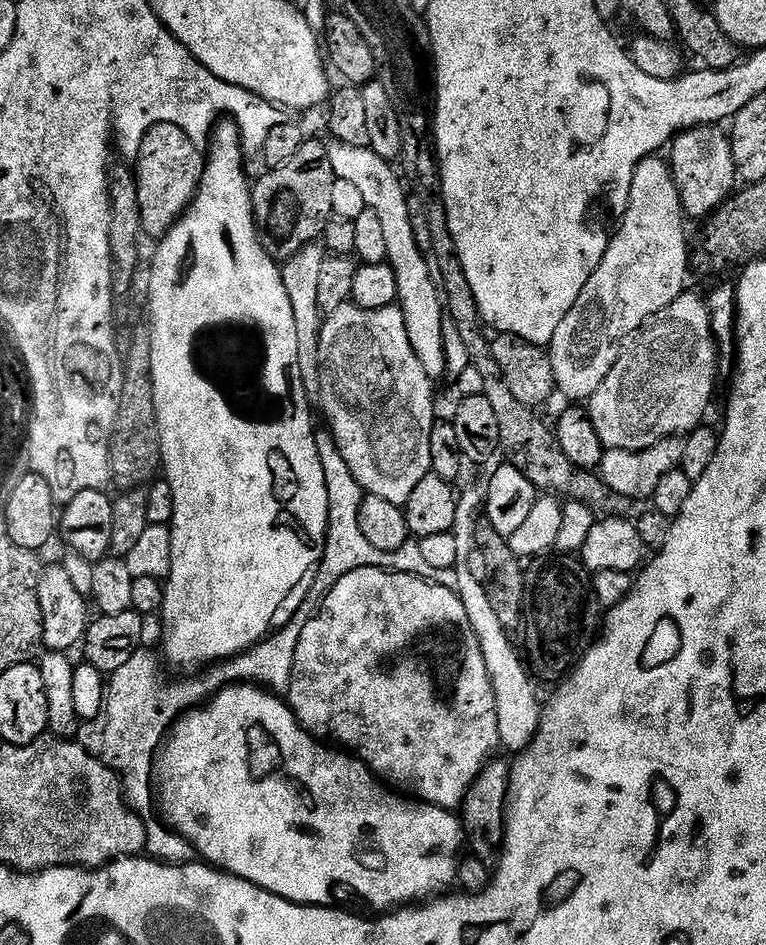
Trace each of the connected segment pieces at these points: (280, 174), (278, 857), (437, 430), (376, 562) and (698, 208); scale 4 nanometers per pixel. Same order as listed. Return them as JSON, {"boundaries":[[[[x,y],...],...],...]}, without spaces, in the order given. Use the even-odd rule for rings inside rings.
{"boundaries":[[[[305,139],[302,150],[294,154],[286,166],[263,173],[260,181],[251,185],[252,209],[260,234],[260,245],[272,259],[283,262],[294,258],[304,248],[315,245],[333,219],[330,201],[334,182],[334,166],[330,166],[328,144]]],[[[247,682],[229,684],[228,687],[221,688],[211,700],[184,713],[172,725],[170,735],[162,748],[162,759],[158,764],[158,788],[159,784],[158,808],[160,804],[167,827],[171,828],[177,837],[184,839],[185,836],[205,856],[201,857],[211,867],[256,884],[262,890],[272,892],[284,900],[291,900],[294,904],[327,905],[332,887],[335,884],[345,884],[346,887],[353,888],[366,903],[373,904],[376,908],[384,908],[380,910],[419,905],[421,902],[439,898],[451,889],[448,887],[455,882],[456,871],[460,868],[460,847],[463,849],[466,844],[464,830],[455,811],[425,804],[385,786],[380,777],[372,773],[361,760],[335,747],[325,747],[316,737],[311,736],[288,707],[287,699]]],[[[438,420],[432,427],[430,456],[434,474],[422,478],[422,482],[418,482],[418,487],[414,490],[414,494],[410,494],[408,503],[403,505],[408,531],[416,538],[423,538],[430,534],[452,532],[455,526],[455,510],[458,496],[455,491],[452,493],[451,486],[444,480],[454,480],[459,476],[462,466],[464,467],[464,459],[461,454],[461,446],[458,443],[458,434],[455,433],[454,424],[451,421]]],[[[317,431],[316,445],[318,446],[318,458],[322,458],[322,474],[326,474],[328,537],[324,547],[324,557],[320,560],[310,580],[312,589],[308,592],[309,598],[313,602],[319,601],[342,577],[363,568],[386,568],[393,572],[408,572],[411,576],[417,576],[431,584],[455,590],[458,586],[458,574],[454,568],[437,570],[424,558],[419,543],[409,542],[393,552],[383,552],[370,546],[370,542],[366,542],[366,537],[362,534],[362,526],[358,526],[358,510],[366,495],[364,489],[360,487],[354,474],[350,474],[350,466],[346,466],[346,458],[342,458],[340,448],[336,445],[335,435],[331,431]]],[[[716,126],[690,128],[671,141],[670,167],[680,192],[680,205],[684,207],[685,217],[696,220],[711,217],[712,214],[732,196],[738,184],[734,154],[731,153],[731,139],[720,133]]]]}

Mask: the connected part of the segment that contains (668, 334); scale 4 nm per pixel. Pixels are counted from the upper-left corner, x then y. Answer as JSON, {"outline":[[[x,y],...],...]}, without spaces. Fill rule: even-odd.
{"outline":[[[685,291],[648,319],[625,343],[614,370],[606,374],[606,382],[586,404],[605,449],[650,450],[671,436],[683,438],[701,427],[716,388],[716,356],[708,301],[703,295]]]}

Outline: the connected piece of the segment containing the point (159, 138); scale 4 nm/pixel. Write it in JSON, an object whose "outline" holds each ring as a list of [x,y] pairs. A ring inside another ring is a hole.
{"outline":[[[155,124],[146,138],[142,138],[142,146],[134,157],[134,175],[138,210],[141,211],[141,226],[145,237],[162,238],[176,225],[196,197],[205,163],[206,156],[201,145],[195,144],[181,128]]]}

